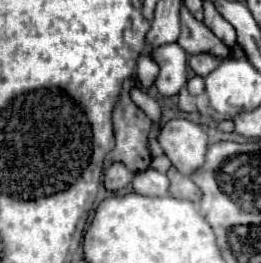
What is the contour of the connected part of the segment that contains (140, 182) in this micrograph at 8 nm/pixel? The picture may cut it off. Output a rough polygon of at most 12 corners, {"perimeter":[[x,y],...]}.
{"perimeter":[[154,168],[134,176],[134,192],[166,196],[168,178]]}

